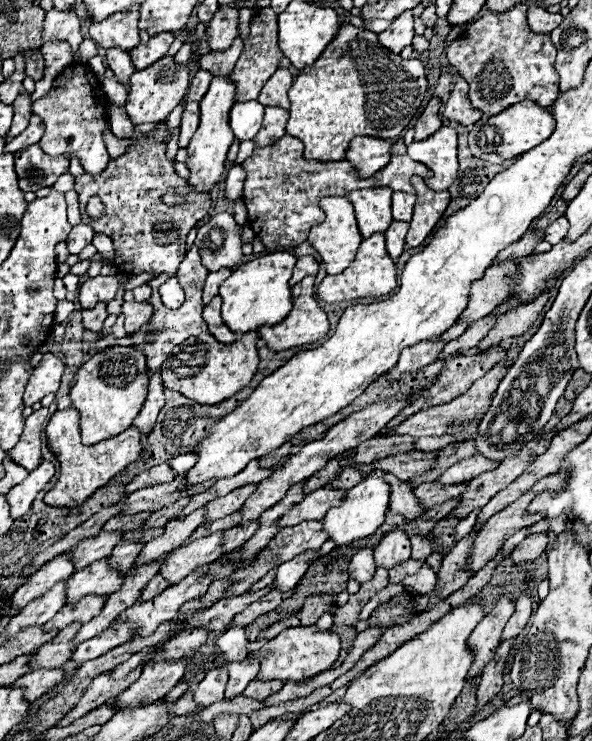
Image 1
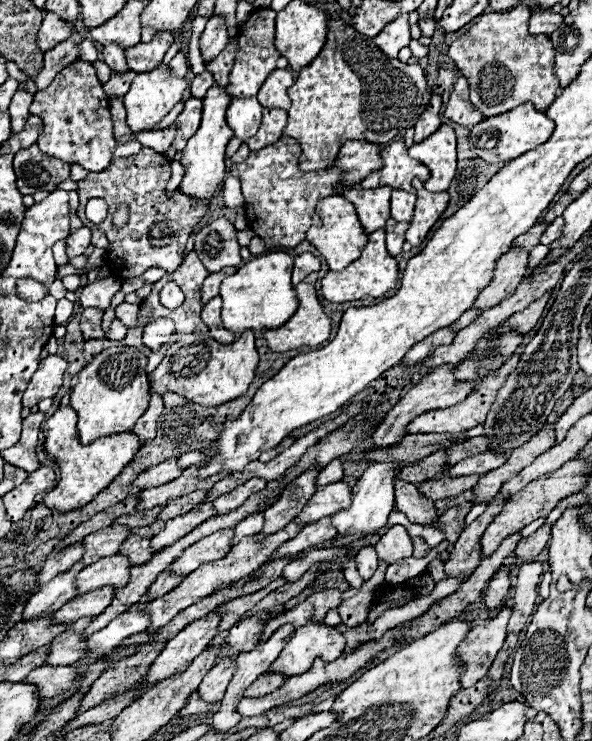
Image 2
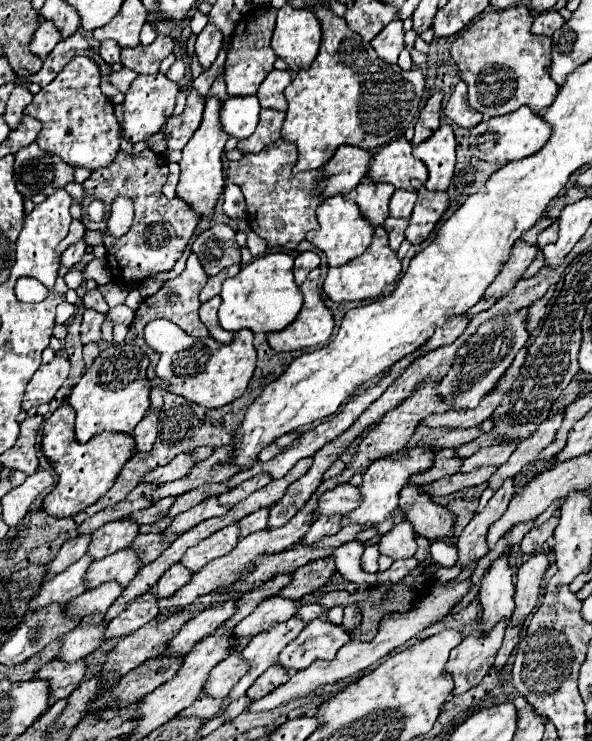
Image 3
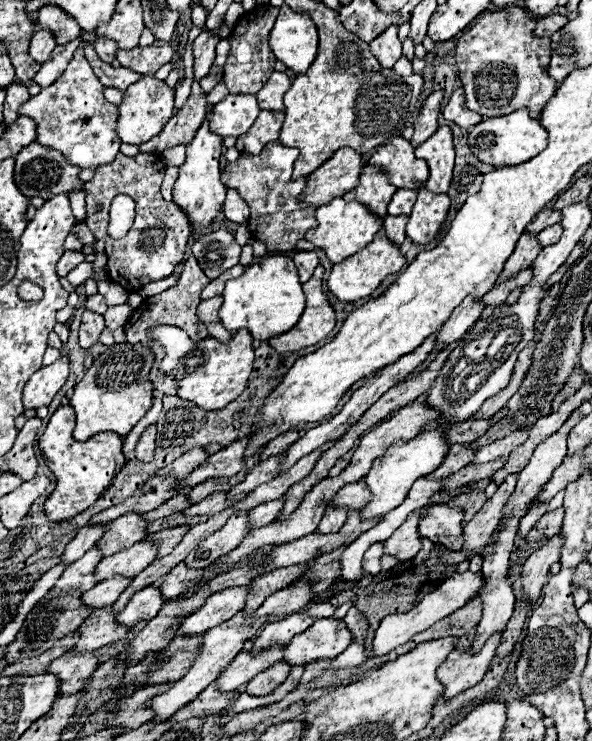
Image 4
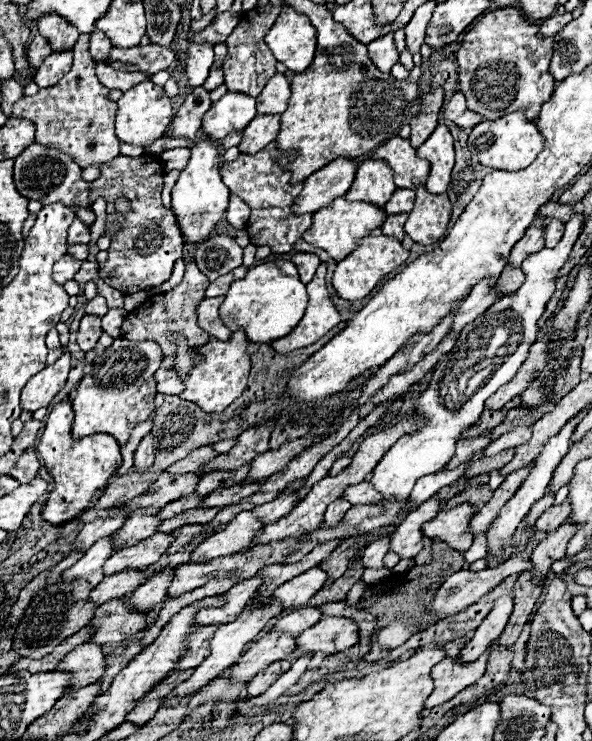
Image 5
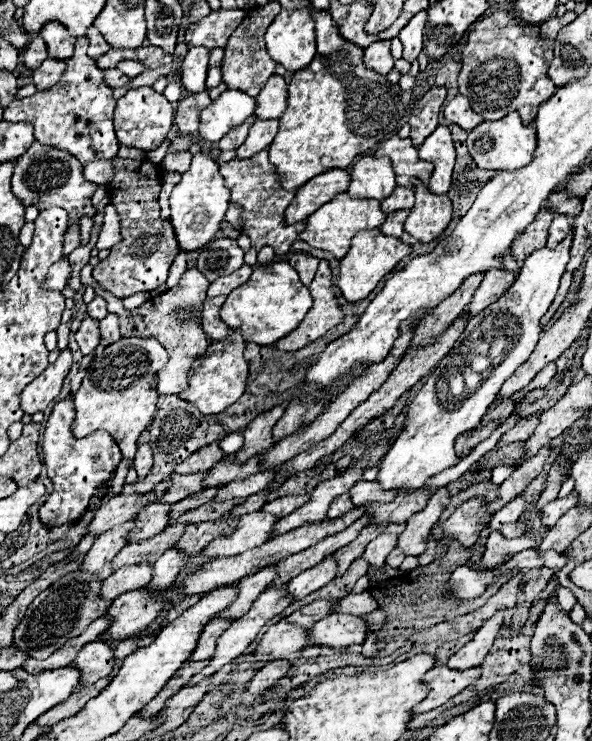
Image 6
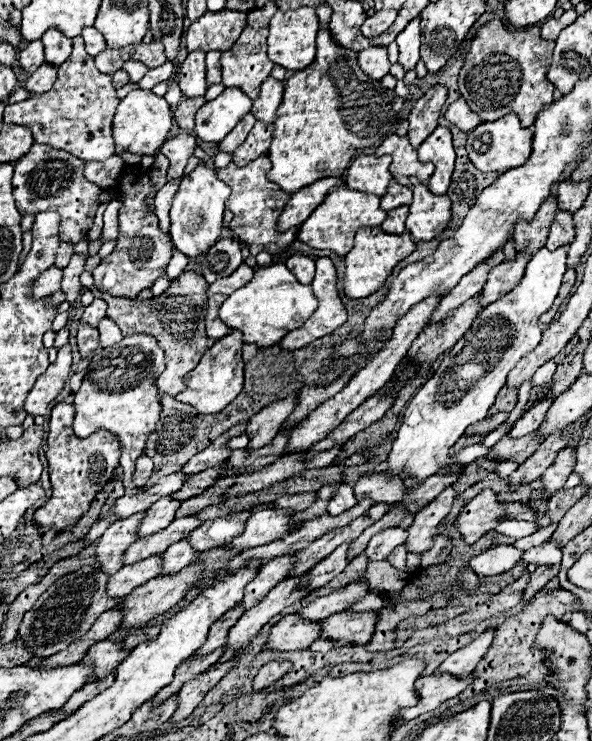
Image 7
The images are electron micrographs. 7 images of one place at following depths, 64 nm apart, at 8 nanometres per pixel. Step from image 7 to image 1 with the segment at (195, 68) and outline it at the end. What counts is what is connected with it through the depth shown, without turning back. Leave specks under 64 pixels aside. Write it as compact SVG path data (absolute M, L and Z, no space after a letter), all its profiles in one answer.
M234 6L218 8L208 24L210 50L224 50L238 38L238 16L240 12Z

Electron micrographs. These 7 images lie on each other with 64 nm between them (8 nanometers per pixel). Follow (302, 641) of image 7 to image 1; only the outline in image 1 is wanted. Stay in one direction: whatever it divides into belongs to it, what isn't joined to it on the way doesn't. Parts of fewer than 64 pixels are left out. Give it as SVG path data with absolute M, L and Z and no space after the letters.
M226 666L210 670L210 672L206 674L206 678L204 678L204 680L196 686L196 690L194 690L194 700L196 700L196 704L206 706L206 704L214 704L214 702L222 700L222 698L224 698L226 682L228 682L228 670L226 670Z

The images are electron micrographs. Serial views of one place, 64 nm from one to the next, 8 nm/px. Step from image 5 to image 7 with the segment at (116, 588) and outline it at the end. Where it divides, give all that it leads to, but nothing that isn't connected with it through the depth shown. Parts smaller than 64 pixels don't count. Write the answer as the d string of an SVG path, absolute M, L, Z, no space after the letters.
M150 556L142 562L122 566L116 574L110 576L110 580L106 584L106 594L114 596L114 598L126 596L126 592L146 584L148 580L152 580L158 574L160 574L160 556Z

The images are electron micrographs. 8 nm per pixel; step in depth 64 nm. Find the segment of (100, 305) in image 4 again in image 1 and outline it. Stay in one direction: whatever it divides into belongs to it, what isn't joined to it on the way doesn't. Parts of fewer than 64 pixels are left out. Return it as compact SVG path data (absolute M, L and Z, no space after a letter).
M94 276L88 278L78 292L78 302L82 304L82 308L94 308L94 304L98 304L98 300L112 300L114 294L118 290L118 280L116 276Z

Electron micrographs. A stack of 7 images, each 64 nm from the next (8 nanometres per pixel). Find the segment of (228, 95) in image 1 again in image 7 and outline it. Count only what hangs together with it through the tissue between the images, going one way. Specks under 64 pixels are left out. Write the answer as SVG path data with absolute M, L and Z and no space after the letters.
M200 162L188 176L182 178L178 192L172 198L170 210L170 234L176 250L196 260L196 256L202 256L202 252L206 252L206 248L210 248L220 238L228 196L230 188L216 176L216 168L208 166L206 162Z

